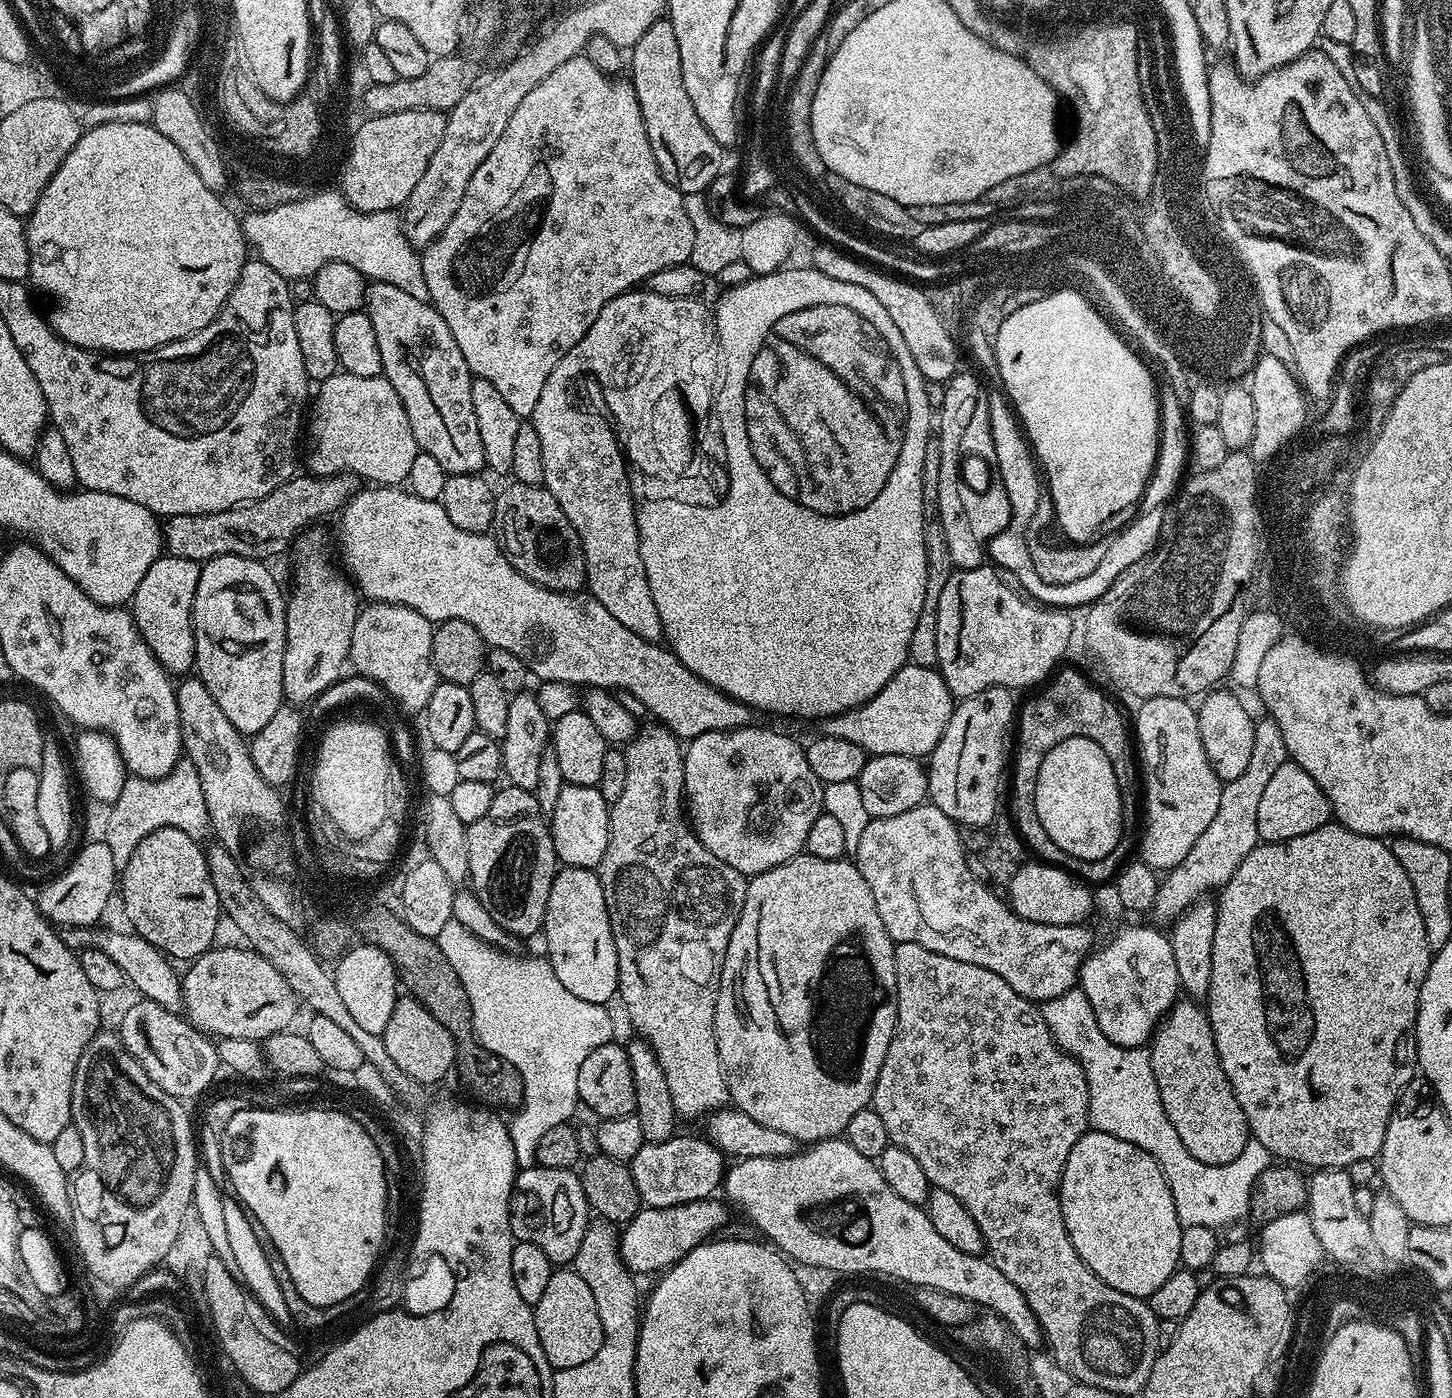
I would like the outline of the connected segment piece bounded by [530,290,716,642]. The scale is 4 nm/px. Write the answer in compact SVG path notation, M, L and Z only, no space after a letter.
M647 290L626 291L618 298L611 300L606 306L602 306L598 318L594 318L594 326L590 326L588 333L565 354L558 362L558 366L554 366L550 378L546 378L546 386L542 386L538 406L534 406L530 417L542 446L542 462L545 466L543 487L547 488L552 497L562 506L562 514L566 514L566 518L570 518L574 530L580 536L580 544L584 547L584 561L587 564L587 591L595 600L602 602L602 606L606 606L607 612L614 618L618 618L618 622L622 622L622 626L626 626L626 630L634 630L634 634L653 642L659 641L663 637L664 631L662 622L658 618L658 609L654 607L654 598L650 595L650 582L646 582L645 566L642 564L640 552L640 535L637 534L636 526L636 501L634 502L631 494L628 493L628 480L624 477L623 470L618 468L621 466L622 460L616 446L616 432L612 429L612 420L616 424L624 424L625 430L628 431L628 456L642 471L673 472L674 475L680 476L688 467L691 469L695 454L688 446L690 436L678 434L678 432L686 430L686 424L682 424L680 420L674 422L674 404L680 402L680 398L684 398L684 396L680 396L680 392L676 392L676 376L700 376L700 372L708 372L708 368L704 368L704 365L712 362L716 352L712 335L715 329L716 317L713 309L699 298L663 296Z

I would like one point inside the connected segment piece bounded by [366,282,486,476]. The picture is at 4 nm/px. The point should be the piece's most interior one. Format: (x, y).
(422, 362)

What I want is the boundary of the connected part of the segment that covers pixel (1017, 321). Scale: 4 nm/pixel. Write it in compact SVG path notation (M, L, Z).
M1064 286L1059 291L1049 293L1040 301L1030 302L1028 306L1022 306L1020 310L1014 311L1014 314L1010 314L1002 322L1002 328L998 330L996 358L997 368L1001 372L1002 388L1008 391L1007 399L1018 417L1023 431L1034 449L1035 459L1046 477L1046 488L1052 494L1055 523L1060 523L1061 530L1069 536L1067 539L1073 545L1083 545L1089 543L1096 536L1094 535L1096 531L1099 533L1103 529L1106 518L1118 514L1118 510L1131 509L1132 503L1135 500L1137 503L1143 497L1144 488L1148 485L1148 477L1152 475L1152 469L1156 466L1160 438L1160 405L1158 403L1158 387L1156 388L1155 382L1152 381L1151 370L1140 361L1141 353L1107 319L1104 321L1096 313L1097 305L1088 296L1089 301L1082 293L1071 292L1068 288L1068 286Z

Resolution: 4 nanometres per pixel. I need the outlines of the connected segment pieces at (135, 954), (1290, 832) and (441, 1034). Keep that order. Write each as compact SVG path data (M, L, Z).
M93 926L90 928L65 928L59 929L62 942L67 948L79 950L81 948L97 948L122 970L125 981L140 991L139 995L146 1000L158 1002L158 1006L166 1006L166 1010L177 1014L184 1012L184 986L181 973L175 972L173 961L163 952L146 942L134 931L119 932L105 926Z
M1291 762L1278 766L1258 805L1258 834L1263 843L1286 842L1298 838L1298 834L1310 834L1310 830L1318 830L1332 819L1332 807L1326 794L1322 794L1318 782L1314 782L1302 766Z
M411 998L397 999L394 1014L390 1014L390 1022L386 1022L386 1030L382 1034L386 1051L395 1065L408 1079L420 1084L436 1084L447 1072L453 1071L456 1062L456 1040L417 1000Z

